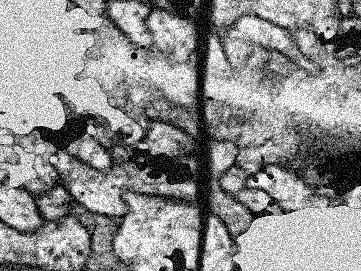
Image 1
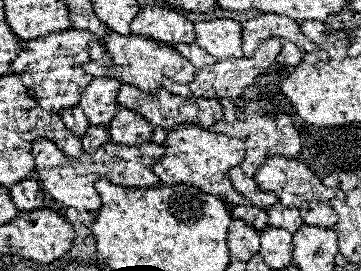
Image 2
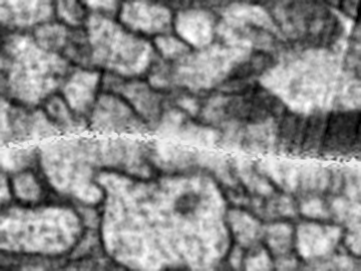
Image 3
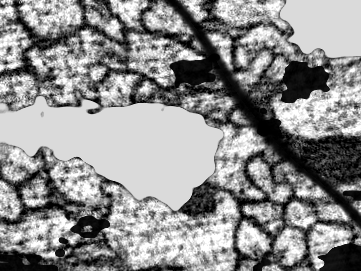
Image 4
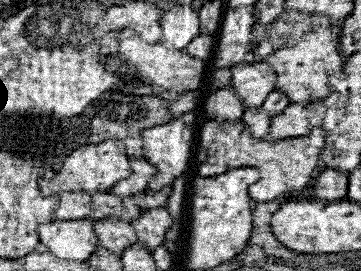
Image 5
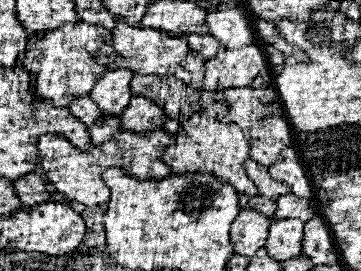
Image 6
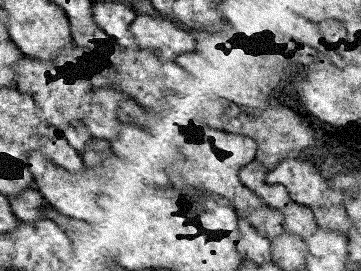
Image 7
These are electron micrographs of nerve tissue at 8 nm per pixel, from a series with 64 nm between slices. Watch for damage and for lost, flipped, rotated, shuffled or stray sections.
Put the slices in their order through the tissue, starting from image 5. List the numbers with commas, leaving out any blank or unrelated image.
5, 3, 6, 2, 4, 7, 1

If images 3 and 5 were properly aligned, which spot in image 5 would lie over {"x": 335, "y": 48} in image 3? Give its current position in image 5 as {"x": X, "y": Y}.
{"x": 28, "y": 50}

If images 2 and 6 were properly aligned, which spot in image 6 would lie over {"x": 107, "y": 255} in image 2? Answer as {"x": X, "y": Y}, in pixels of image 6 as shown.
{"x": 118, "y": 250}

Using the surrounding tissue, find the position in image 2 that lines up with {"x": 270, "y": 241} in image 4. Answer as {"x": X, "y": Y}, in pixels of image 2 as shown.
{"x": 261, "y": 247}

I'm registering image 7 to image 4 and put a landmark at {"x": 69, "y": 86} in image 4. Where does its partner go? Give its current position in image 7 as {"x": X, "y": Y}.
{"x": 51, "y": 101}

